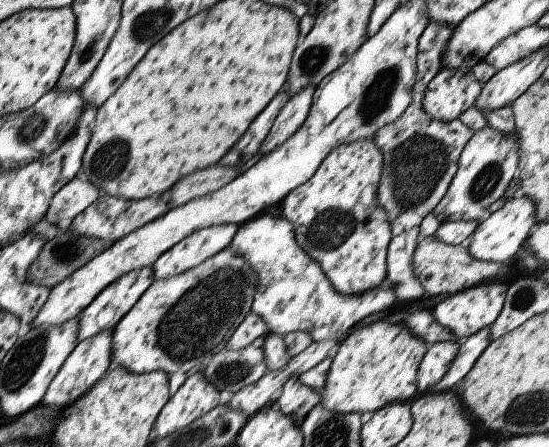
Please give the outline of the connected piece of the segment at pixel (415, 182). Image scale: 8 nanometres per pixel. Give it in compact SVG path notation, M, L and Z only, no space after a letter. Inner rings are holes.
M431 22L418 41L416 57L417 80L413 86L411 106L393 124L379 128L373 139L383 154L383 170L377 190L379 207L389 216L392 238L387 252L386 280L395 292L395 304L426 298L426 289L421 286L415 270L413 256L417 250L417 237L423 219L431 213L447 193L458 170L459 158L467 142L475 136L475 130L467 128L461 120L443 122L431 118L423 111L423 96L429 82L443 68L443 54L453 36L454 28L447 24Z

